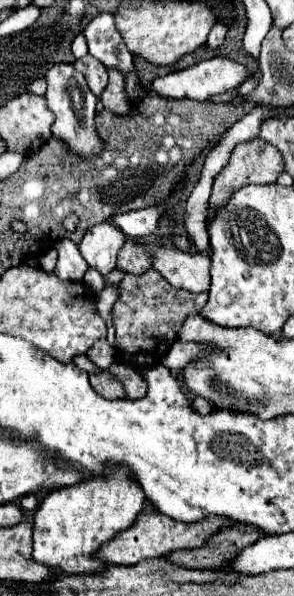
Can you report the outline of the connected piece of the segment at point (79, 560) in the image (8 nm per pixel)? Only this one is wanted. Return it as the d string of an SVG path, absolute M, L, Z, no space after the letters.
M110 465L106 475L100 479L84 481L68 489L58 489L52 491L44 497L44 501L38 505L34 513L34 551L32 557L36 563L50 567L50 569L60 569L66 575L96 575L104 573L108 563L102 561L98 555L100 547L104 543L110 543L120 531L126 531L128 527L134 525L138 513L144 509L144 493L140 485L130 477L128 467L116 467Z

